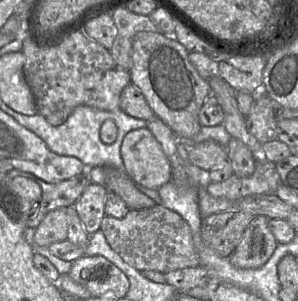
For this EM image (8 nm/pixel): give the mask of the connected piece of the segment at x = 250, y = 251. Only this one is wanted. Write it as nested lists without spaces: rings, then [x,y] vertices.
[[[255,216],[230,256],[232,265],[239,269],[257,269],[272,256],[277,241],[269,229],[269,218]]]

